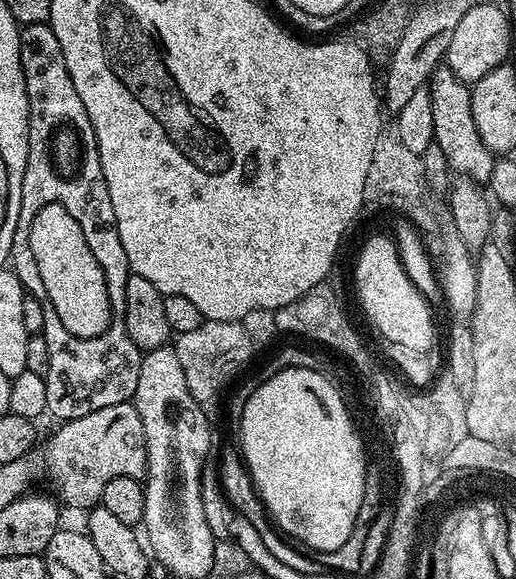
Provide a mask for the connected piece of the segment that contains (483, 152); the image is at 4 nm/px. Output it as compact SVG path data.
M442 65L433 72L427 84L431 95L432 120L434 122L433 142L436 150L441 150L449 167L461 177L474 179L479 184L488 184L493 164L494 152L483 145L483 137L479 137L479 129L475 125L475 113L471 113L471 97L473 92L470 84L464 83L447 65Z

